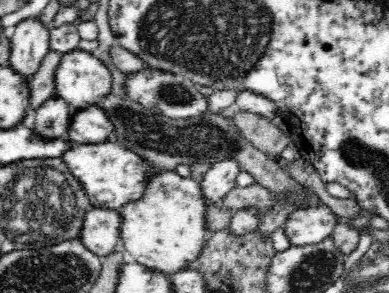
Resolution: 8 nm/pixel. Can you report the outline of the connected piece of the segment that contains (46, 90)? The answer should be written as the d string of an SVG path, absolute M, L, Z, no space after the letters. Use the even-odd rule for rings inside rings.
M49 52L40 66L40 70L34 74L32 80L29 80L28 103L29 110L26 117L17 126L26 126L32 129L34 127L34 118L36 110L49 98L54 97L54 74L57 65L60 63L63 54Z

